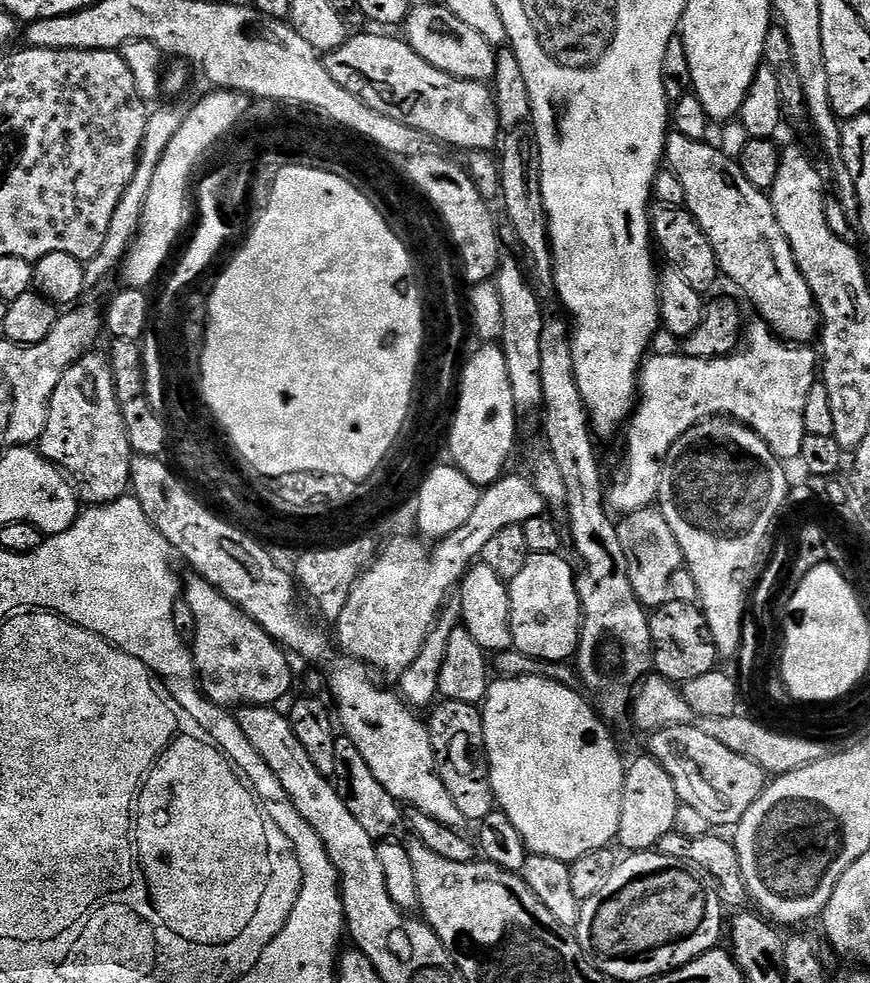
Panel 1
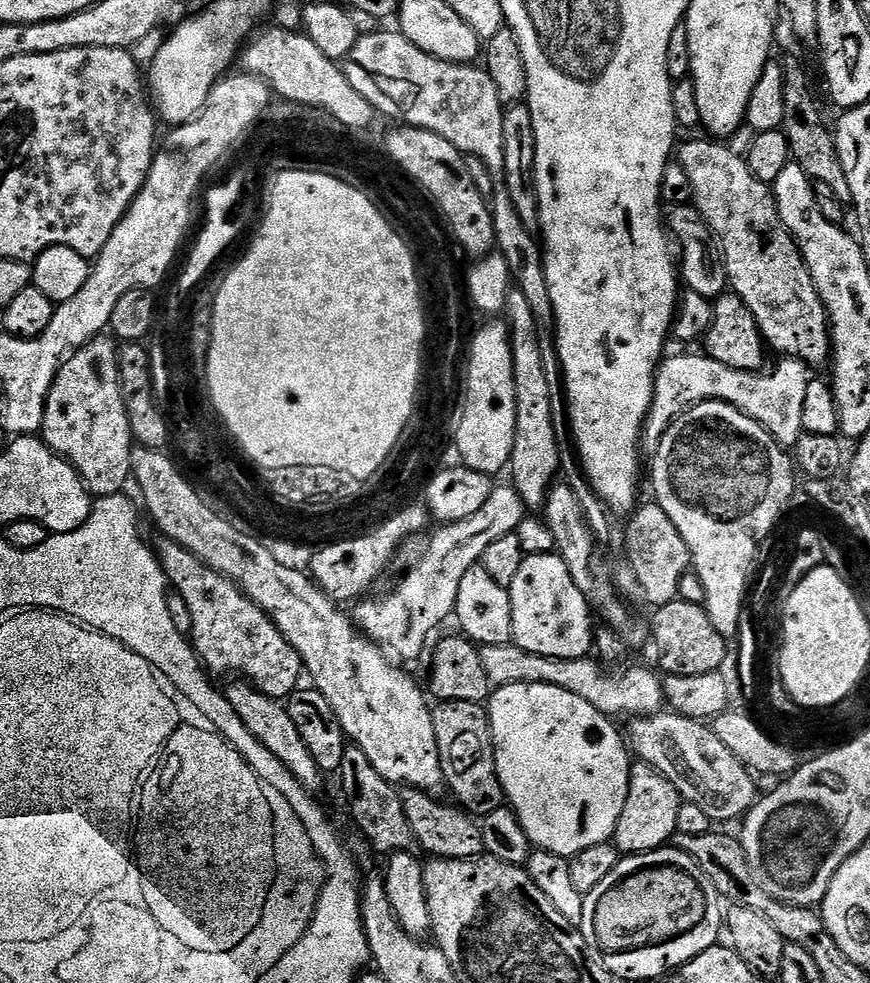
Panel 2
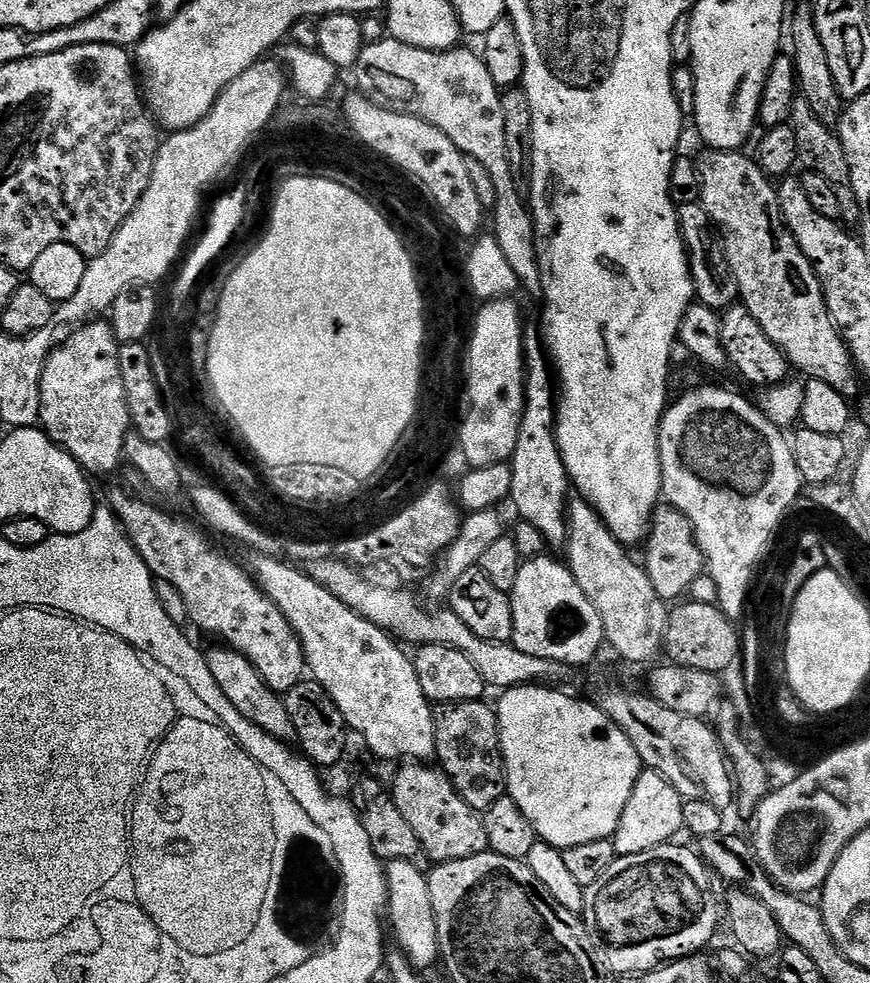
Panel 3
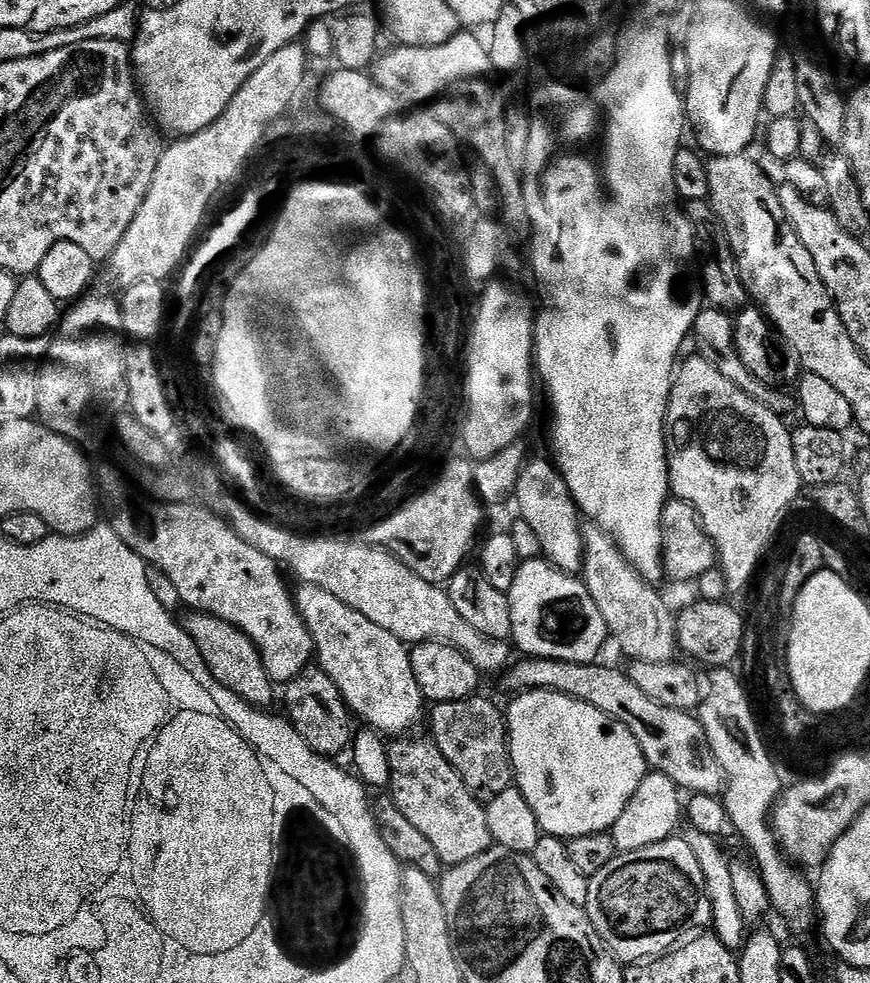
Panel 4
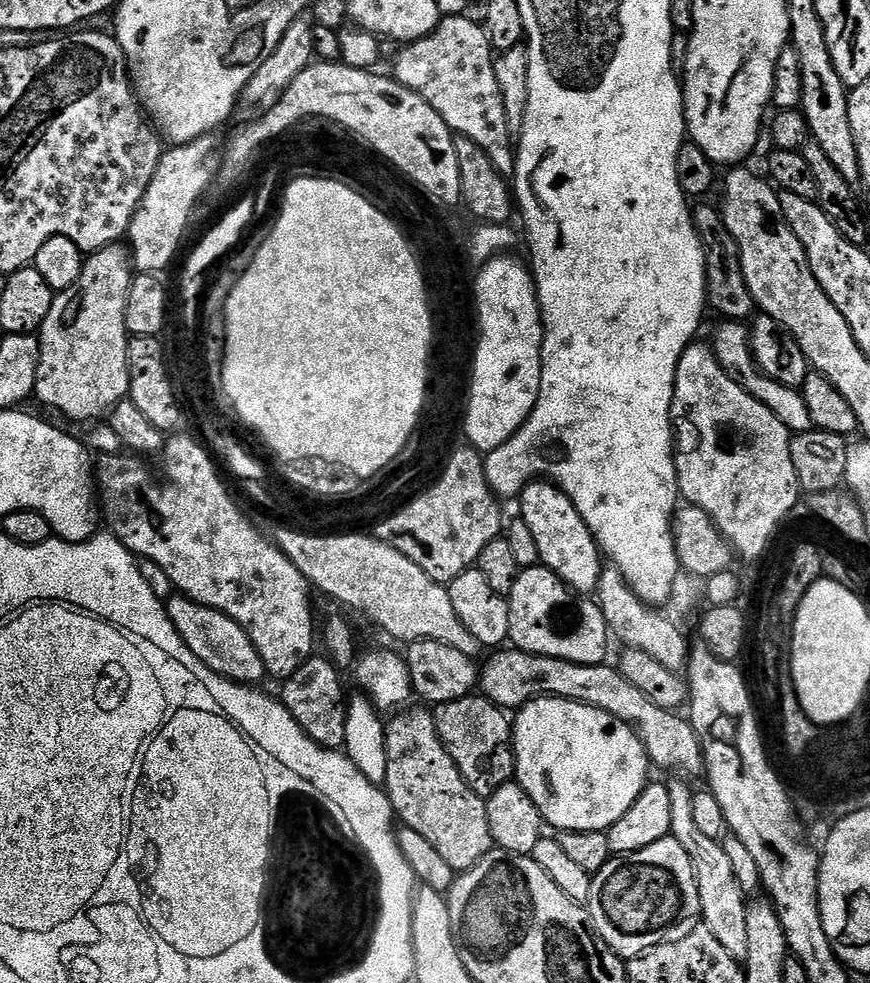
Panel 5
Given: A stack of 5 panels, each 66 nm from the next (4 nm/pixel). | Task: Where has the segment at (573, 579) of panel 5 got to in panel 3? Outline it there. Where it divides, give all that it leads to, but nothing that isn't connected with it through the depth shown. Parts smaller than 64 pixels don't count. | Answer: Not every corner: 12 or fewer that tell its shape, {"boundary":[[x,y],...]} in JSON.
{"boundary":[[539,331],[524,333],[524,408],[510,504],[549,549],[568,542],[558,396]]}

